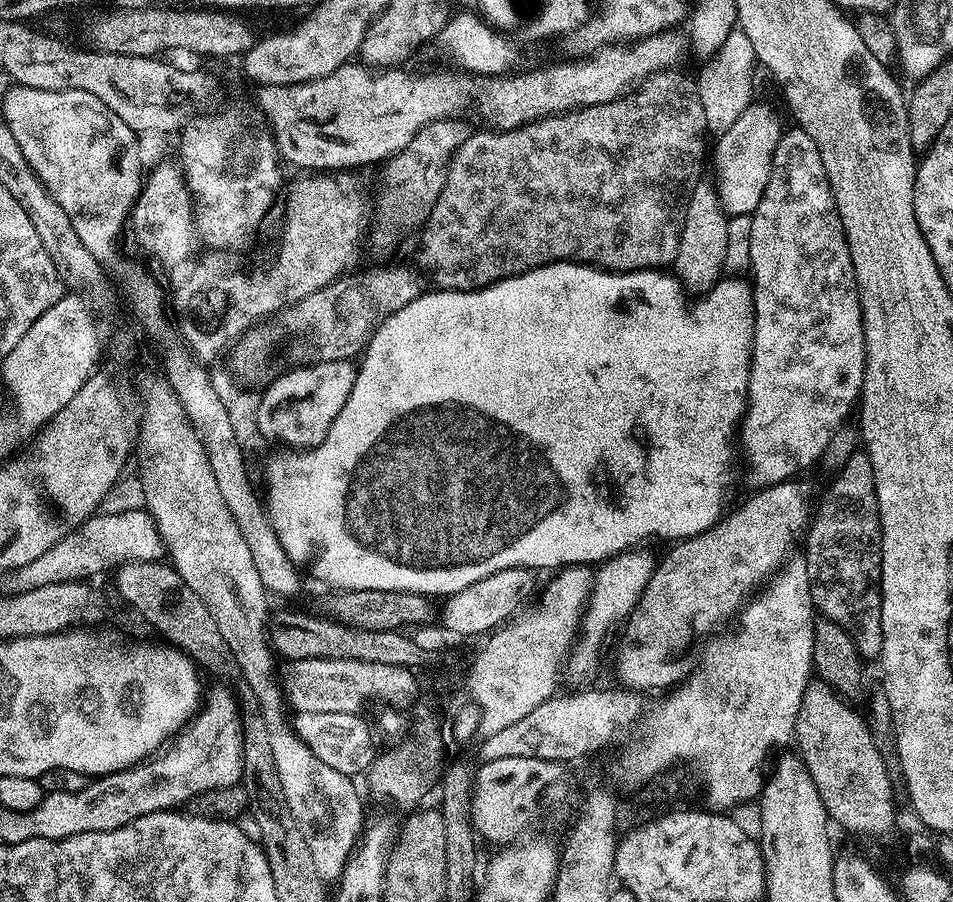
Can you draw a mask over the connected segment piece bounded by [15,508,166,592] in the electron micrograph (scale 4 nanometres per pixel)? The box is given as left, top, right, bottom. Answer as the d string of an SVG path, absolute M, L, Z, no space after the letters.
M140 508L126 510L124 513L97 514L85 520L79 528L67 533L53 548L46 550L42 558L34 558L34 562L22 566L15 573L15 587L25 592L38 586L61 584L67 580L80 582L85 578L92 578L88 576L102 571L103 568L111 569L126 560L159 561L165 552L159 526L148 510Z

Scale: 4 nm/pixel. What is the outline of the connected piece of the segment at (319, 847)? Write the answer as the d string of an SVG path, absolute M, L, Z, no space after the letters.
M275 729L271 745L287 808L305 835L318 874L326 882L335 881L364 829L364 808L356 782L327 766L291 729Z

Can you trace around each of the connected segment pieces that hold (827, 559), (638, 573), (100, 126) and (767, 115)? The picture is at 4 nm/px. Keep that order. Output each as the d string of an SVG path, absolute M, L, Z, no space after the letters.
M857 450L848 457L841 465L841 472L837 476L836 481L832 484L832 489L824 498L824 502L819 503L818 509L815 511L814 517L811 519L810 525L806 530L806 543L803 545L802 559L808 567L808 581L810 582L810 594L812 595L812 607L823 619L834 622L838 626L842 626L842 630L846 630L846 634L850 634L850 638L854 642L854 646L859 650L860 655L865 658L879 657L882 650L882 618L880 617L880 511L878 510L878 502L876 501L876 491L874 490L874 476L872 467L870 466L870 458L868 453L863 450Z
M629 550L619 556L609 556L595 569L591 598L584 611L582 629L578 643L574 648L574 660L580 664L588 664L596 656L608 630L615 620L623 621L632 608L640 600L645 586L650 582L654 560L644 550Z
M10 88L4 96L3 123L14 134L22 154L26 154L26 162L30 162L36 177L44 183L44 189L66 210L74 231L82 238L82 246L97 258L103 258L114 248L116 235L129 223L129 213L139 198L146 167L140 161L138 133L126 126L101 99L84 90Z
M752 102L731 121L716 144L716 176L714 183L721 205L729 217L751 217L770 178L774 150L782 135L780 116L768 104Z

